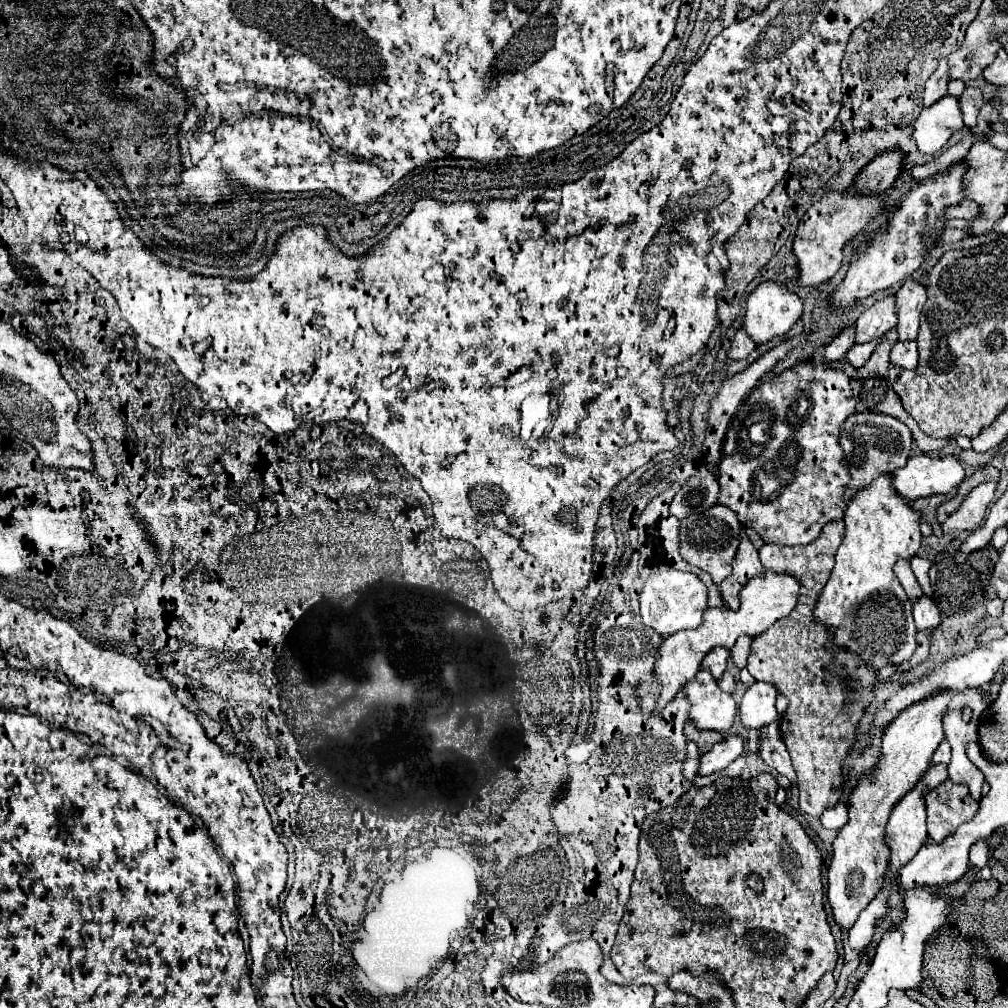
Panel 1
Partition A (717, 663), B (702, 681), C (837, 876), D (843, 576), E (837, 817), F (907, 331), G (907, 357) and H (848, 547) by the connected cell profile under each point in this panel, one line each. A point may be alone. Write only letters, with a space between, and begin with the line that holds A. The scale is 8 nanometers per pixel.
A
B
C
D H
E
F
G

